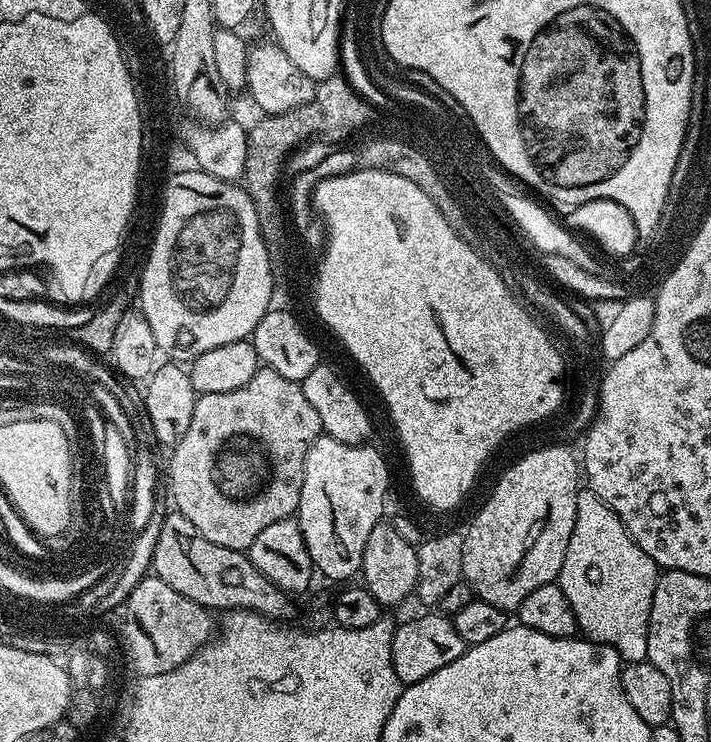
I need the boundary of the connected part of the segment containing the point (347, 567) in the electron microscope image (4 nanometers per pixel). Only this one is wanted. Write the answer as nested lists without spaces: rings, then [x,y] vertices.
[[[322,434],[306,454],[298,509],[300,529],[313,569],[332,580],[344,580],[360,572],[366,538],[383,517],[388,464],[383,454],[370,445],[338,442],[338,438]]]

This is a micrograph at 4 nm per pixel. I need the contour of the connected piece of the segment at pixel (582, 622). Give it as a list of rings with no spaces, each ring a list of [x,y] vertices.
[[[582,490],[578,494],[574,534],[570,534],[570,546],[566,546],[566,562],[562,562],[559,586],[562,594],[570,602],[570,610],[574,610],[577,629],[587,639],[610,646],[618,650],[621,661],[633,664],[639,660],[647,660],[646,638],[648,637],[648,619],[650,618],[650,602],[654,598],[654,586],[658,575],[658,565],[634,542],[634,538],[626,530],[626,526],[590,490]]]

